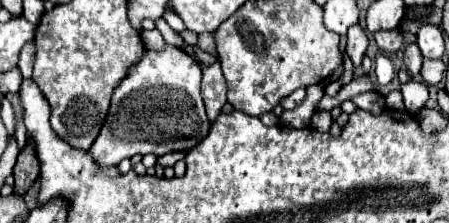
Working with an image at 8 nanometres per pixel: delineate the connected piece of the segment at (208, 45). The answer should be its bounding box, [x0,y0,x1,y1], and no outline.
[197,33,217,57]

